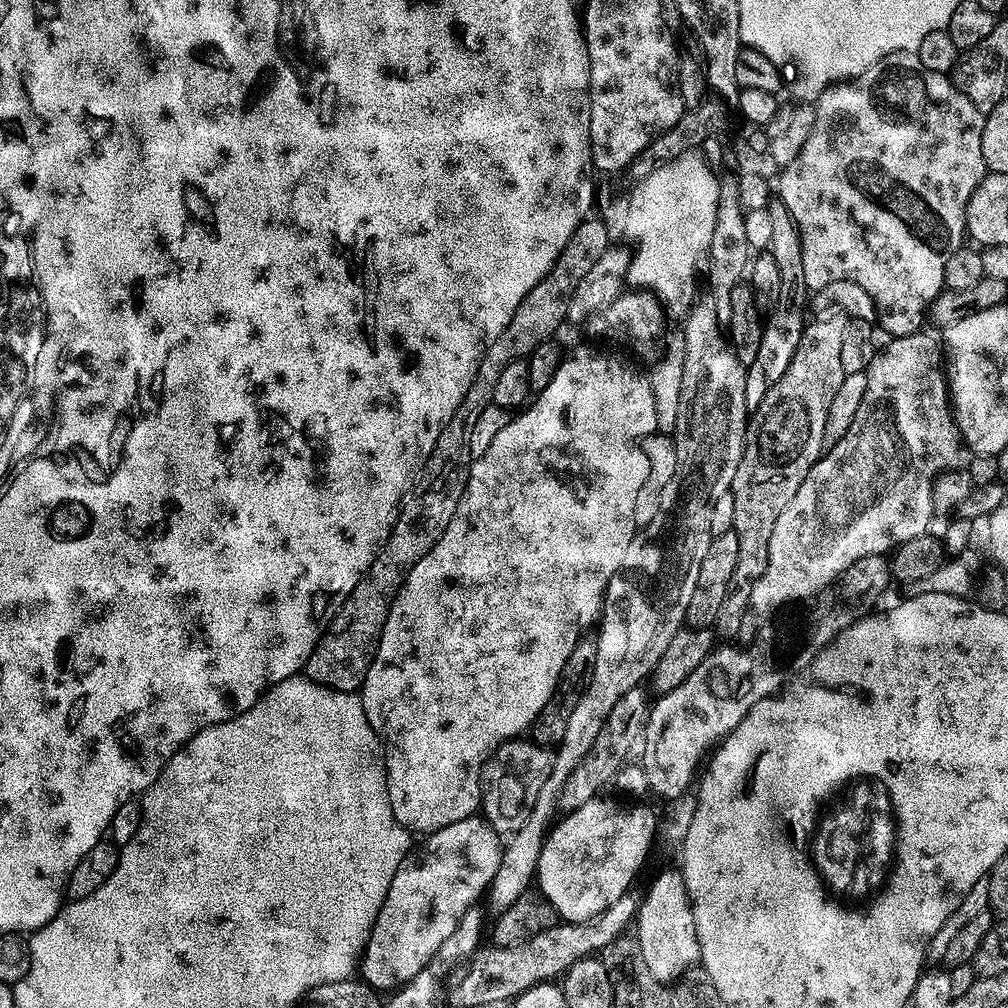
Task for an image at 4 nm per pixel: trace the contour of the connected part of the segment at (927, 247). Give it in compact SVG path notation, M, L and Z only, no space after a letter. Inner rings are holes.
M895 52L874 62L874 66L862 74L827 88L815 101L814 107L814 130L810 130L810 138L806 138L806 146L802 146L798 158L794 158L794 162L790 162L779 173L780 188L778 184L778 198L790 210L800 231L802 271L806 274L806 286L810 290L819 290L830 286L830 282L858 282L858 286L862 286L862 290L874 298L879 327L881 324L889 332L889 337L909 336L919 332L925 327L926 313L937 296L945 291L944 271L946 262L950 262L950 254L966 244L966 206L970 202L970 194L974 194L986 174L982 158L985 113L980 112L978 106L966 98L966 94L957 90L945 73L926 70L915 52Z

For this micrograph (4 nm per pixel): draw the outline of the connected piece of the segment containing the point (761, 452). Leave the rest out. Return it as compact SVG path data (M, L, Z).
M839 314L828 315L832 316L826 317L825 320L816 320L813 324L812 321L805 323L802 342L798 342L798 350L794 350L794 358L790 358L790 366L786 366L786 374L782 374L782 378L778 378L778 382L774 382L770 394L766 394L766 398L762 398L762 402L751 413L748 421L748 436L744 440L742 462L738 466L738 474L734 474L734 482L732 483L732 491L730 493L734 498L732 531L738 534L738 566L734 566L734 574L728 583L728 597L722 602L720 616L714 625L715 631L719 635L721 632L724 636L734 636L734 638L740 636L740 627L744 621L744 615L748 612L750 593L754 590L754 586L757 585L758 578L762 578L762 574L766 574L766 562L770 558L770 534L774 531L774 525L777 524L782 510L786 510L786 506L790 506L790 498L794 498L794 494L798 494L798 486L802 486L802 482L806 478L808 471L815 466L816 461L820 459L822 453L825 451L824 435L826 434L826 418L830 415L830 402L834 402L834 394L838 394L838 386L842 386L842 378L844 377L844 371L842 370L842 337L849 322L849 317Z

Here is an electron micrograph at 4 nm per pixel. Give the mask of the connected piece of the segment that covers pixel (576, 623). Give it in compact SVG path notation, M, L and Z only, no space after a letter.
M576 348L565 355L558 366L558 374L550 378L550 386L535 393L531 403L509 419L507 426L494 437L494 442L490 442L486 454L473 459L464 497L458 502L445 532L408 571L404 584L392 600L370 670L358 693L364 717L382 738L388 804L394 810L394 818L398 818L409 832L431 834L446 826L454 826L454 822L462 822L462 818L477 815L482 804L484 763L505 742L515 740L531 729L542 706L546 706L550 694L554 694L566 658L570 658L574 646L582 639L583 632L580 631L599 621L610 578L622 566L622 558L626 558L626 550L630 550L630 542L638 531L634 522L634 498L638 498L638 490L642 490L646 474L650 474L644 439L657 431L657 422L652 381L645 373L643 376L638 369L623 364L618 357L607 356L596 348Z

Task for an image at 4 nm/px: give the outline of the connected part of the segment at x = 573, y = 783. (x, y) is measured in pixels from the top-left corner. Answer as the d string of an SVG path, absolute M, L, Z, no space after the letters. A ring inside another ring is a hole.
M643 687L629 690L626 695L618 700L617 705L610 710L610 715L606 718L605 725L598 733L595 742L590 746L589 753L578 762L570 777L566 780L566 785L562 788L562 794L559 796L559 809L569 812L584 806L586 802L594 800L599 792L607 783L615 777L618 769L624 766L632 752L632 747L637 747L641 739L644 724L648 720L650 711L649 693Z

